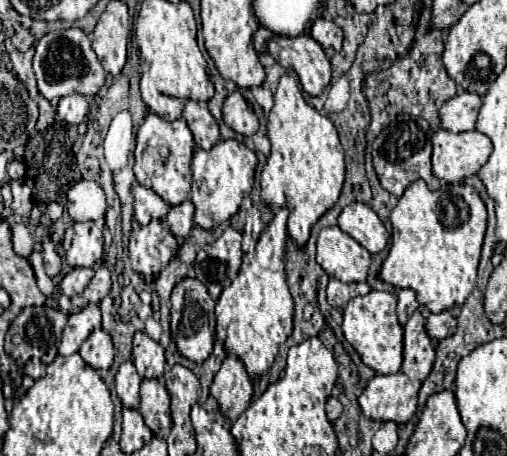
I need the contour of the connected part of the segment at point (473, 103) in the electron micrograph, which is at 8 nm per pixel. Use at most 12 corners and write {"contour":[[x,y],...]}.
{"contour":[[458,92],[440,110],[442,128],[474,130],[480,96]]}

